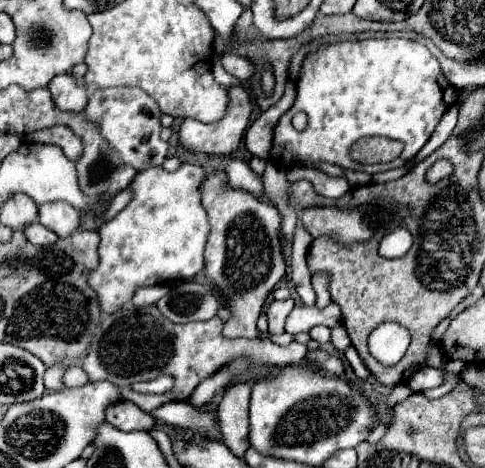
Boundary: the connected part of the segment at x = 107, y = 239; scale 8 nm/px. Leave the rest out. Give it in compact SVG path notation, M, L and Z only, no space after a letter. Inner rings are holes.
M190 163L174 173L152 167L134 177L130 183L132 201L98 231L100 263L88 275L88 285L96 289L104 313L126 305L138 287L192 279L204 269L202 253L208 239L208 217L200 197L204 177L204 169Z

